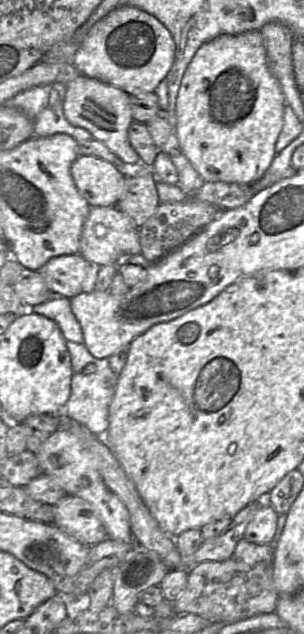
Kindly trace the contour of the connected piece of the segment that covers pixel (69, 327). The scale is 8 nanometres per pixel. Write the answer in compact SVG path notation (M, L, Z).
M69 298L50 299L33 307L33 313L42 315L57 323L66 341L82 344L82 329L71 310Z

